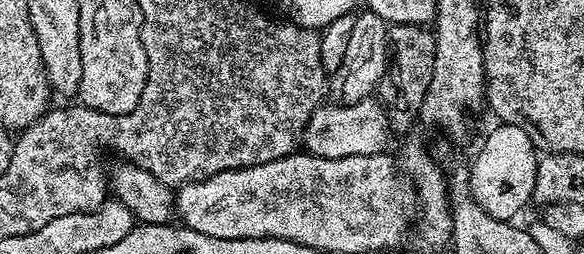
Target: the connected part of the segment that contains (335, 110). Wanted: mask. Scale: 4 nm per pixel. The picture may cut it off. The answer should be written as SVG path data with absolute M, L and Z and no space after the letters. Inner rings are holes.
M376 96L359 99L357 103L322 103L307 119L301 133L304 152L313 153L323 159L343 159L347 155L375 155L390 147L391 130L385 107Z

